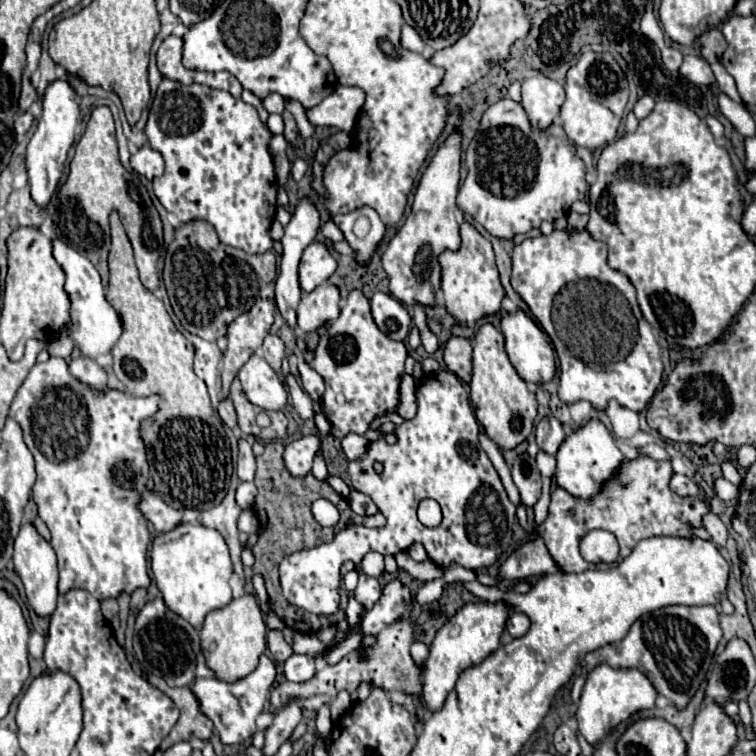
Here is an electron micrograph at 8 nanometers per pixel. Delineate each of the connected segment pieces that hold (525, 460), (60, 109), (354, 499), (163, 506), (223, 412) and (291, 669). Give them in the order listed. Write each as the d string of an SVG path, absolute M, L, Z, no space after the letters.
M528 452L520 454L514 460L512 478L514 478L514 484L516 484L518 492L520 492L520 498L522 498L524 506L532 508L540 498L542 478L540 478L540 470L536 466L536 460Z
M54 80L44 92L44 112L38 120L36 132L26 148L26 166L28 182L32 186L32 198L36 204L46 206L56 192L58 180L62 176L62 166L66 162L68 150L76 138L76 124L80 120L80 98L68 80Z
M352 490L350 496L348 496L348 502L350 502L350 508L358 514L358 516L372 516L378 512L376 504L372 502L370 496L358 492L358 490Z
M144 490L140 494L140 502L138 502L138 510L144 514L144 518L154 524L156 532L168 532L168 528L174 528L176 524L180 524L182 516L178 510L174 510L172 506L168 506L158 492L154 490Z
M222 400L222 402L220 402L218 414L220 414L220 418L224 420L224 424L226 424L228 428L236 428L236 426L238 426L236 410L234 410L234 406L232 406L232 402L230 402L230 400Z
M292 654L284 664L284 674L288 680L306 682L316 674L316 658L306 654Z

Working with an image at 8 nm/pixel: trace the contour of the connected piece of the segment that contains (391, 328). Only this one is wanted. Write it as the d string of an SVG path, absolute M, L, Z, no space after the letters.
M374 292L370 298L372 304L372 316L378 328L392 340L404 340L410 332L412 318L406 310L406 306L396 300L392 294L386 292Z

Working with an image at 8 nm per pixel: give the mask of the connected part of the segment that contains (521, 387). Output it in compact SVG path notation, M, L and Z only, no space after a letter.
M490 322L480 326L472 340L472 380L470 380L470 400L476 410L478 422L484 426L486 434L500 448L516 448L528 438L536 418L536 396L528 390L526 382L518 376L516 368L508 360L504 350L504 336Z

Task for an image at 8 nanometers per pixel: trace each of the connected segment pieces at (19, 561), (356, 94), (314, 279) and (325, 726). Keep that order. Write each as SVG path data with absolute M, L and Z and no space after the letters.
M24 522L20 526L20 532L14 540L14 568L20 574L24 588L26 588L26 598L34 612L38 616L50 616L56 608L56 586L58 586L58 564L56 564L56 552L50 546L48 540L44 540L38 530L34 528L32 522Z
M338 84L332 96L324 98L316 108L308 110L308 120L314 126L334 126L344 132L352 132L356 116L366 102L366 92L356 86Z
M314 240L302 254L300 260L300 286L304 292L312 292L316 286L324 284L338 268L336 258L324 242Z
M324 704L320 710L318 710L316 726L318 726L318 730L320 730L320 736L324 736L324 738L330 736L330 728L332 728L330 704Z

